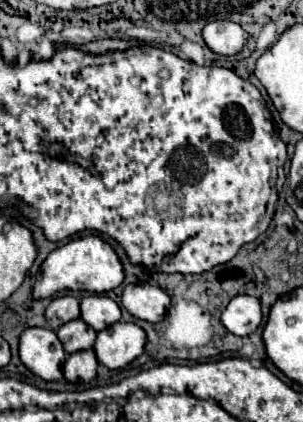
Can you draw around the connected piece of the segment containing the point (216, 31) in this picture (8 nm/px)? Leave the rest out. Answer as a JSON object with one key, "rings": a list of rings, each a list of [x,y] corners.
{"rings":[[[216,20],[204,26],[202,30],[206,46],[222,56],[232,56],[242,50],[246,44],[246,32],[242,30],[240,24],[228,22],[228,20]]]}

